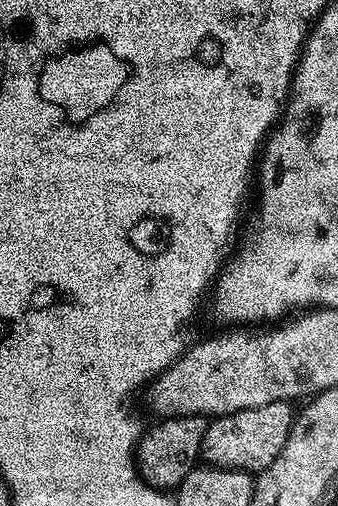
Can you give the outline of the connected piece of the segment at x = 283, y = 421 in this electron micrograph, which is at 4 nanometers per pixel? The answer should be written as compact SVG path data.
M291 402L271 403L254 409L242 409L238 413L215 416L200 442L200 459L207 466L219 467L221 471L259 473L266 470L286 445L286 437L294 418L292 407Z

